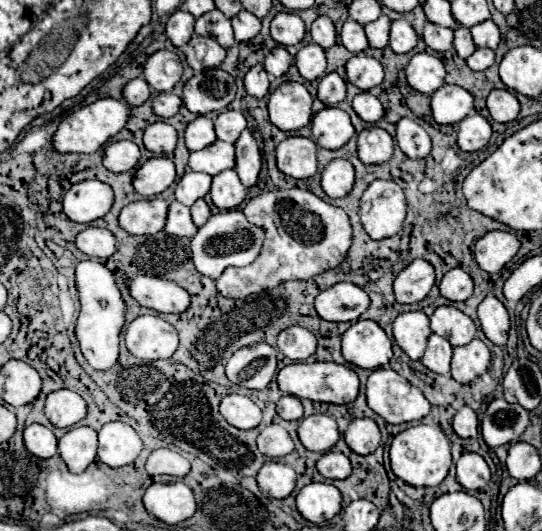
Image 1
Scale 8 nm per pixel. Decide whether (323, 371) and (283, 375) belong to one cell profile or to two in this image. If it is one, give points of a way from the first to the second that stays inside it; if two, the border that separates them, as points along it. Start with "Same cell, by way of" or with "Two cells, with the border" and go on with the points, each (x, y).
Same cell, by way of (305, 379)

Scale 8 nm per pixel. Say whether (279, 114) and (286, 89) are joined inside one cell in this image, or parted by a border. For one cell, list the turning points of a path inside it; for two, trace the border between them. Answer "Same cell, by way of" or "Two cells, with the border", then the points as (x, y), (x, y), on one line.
Same cell, by way of (283, 102)

